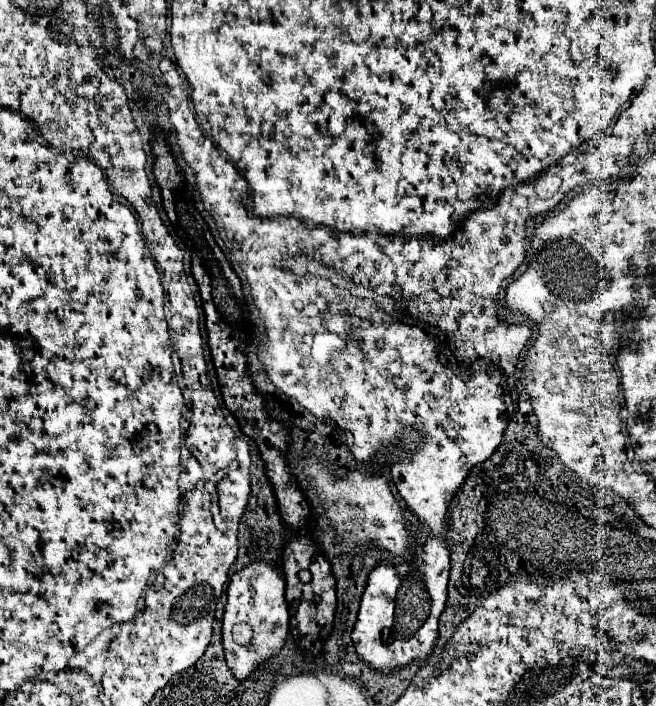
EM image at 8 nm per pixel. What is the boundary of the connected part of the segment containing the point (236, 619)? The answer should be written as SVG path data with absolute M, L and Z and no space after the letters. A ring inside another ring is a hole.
M255 560L243 570L231 574L227 588L227 606L223 616L223 646L227 652L225 654L227 666L233 670L233 674L239 680L247 678L271 654L281 650L287 632L289 632L289 606L285 600L285 580L263 560ZM241 622L253 628L253 638L249 646L239 646L231 638L233 626Z

